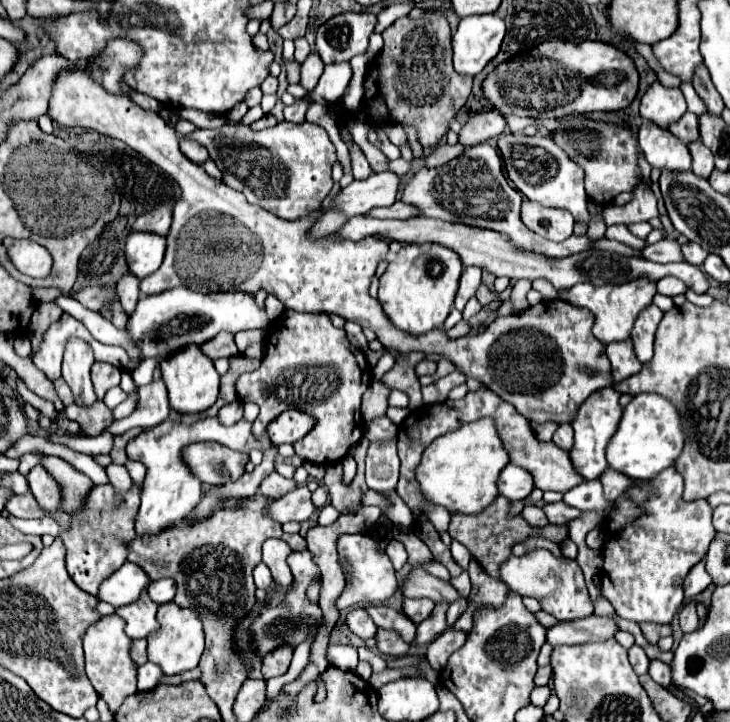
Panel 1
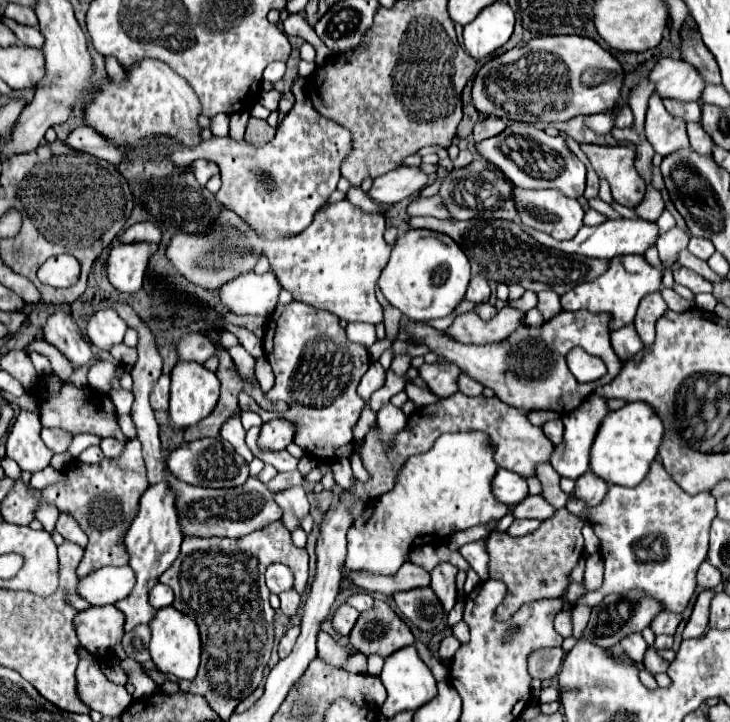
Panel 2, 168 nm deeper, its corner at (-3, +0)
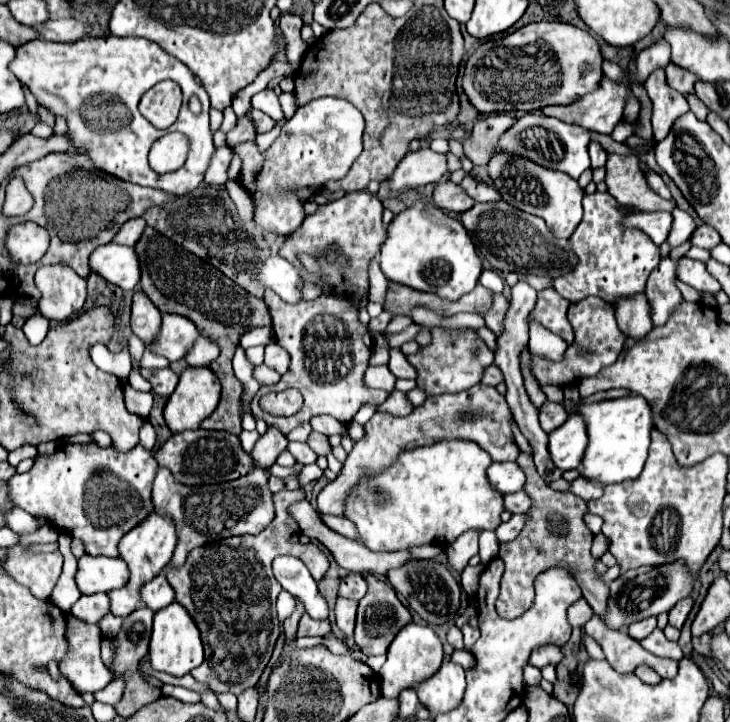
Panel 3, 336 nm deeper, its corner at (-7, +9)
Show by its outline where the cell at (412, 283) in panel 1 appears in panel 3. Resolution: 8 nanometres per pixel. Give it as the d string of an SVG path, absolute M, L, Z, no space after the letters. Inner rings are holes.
M416 202L390 222L378 262L390 282L406 284L418 292L432 292L450 302L472 292L482 272L482 260L466 228L428 202Z

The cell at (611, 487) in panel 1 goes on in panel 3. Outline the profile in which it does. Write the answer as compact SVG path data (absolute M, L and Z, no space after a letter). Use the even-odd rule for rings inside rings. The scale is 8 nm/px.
M578 476L574 482L572 482L572 488L570 492L580 496L582 500L596 500L602 496L602 488L600 484L592 484L592 480L584 480L584 476Z

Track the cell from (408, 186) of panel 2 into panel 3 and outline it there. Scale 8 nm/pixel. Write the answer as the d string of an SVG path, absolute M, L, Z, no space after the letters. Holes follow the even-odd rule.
M420 148L418 152L408 152L396 166L394 174L388 178L390 190L420 188L426 184L436 184L446 176L446 156L430 148Z

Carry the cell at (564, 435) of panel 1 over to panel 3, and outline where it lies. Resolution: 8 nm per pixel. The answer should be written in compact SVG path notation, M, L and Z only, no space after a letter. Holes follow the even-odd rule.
M546 402L542 408L540 408L540 426L544 432L552 432L556 428L560 428L568 418L568 412L562 404L556 404L556 402Z

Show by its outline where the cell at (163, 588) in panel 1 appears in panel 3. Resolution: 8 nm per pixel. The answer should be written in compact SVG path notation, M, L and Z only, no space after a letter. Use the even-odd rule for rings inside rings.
M160 574L160 576L156 576L156 580L150 580L148 584L144 584L140 592L142 592L142 602L148 608L152 608L154 612L174 602L172 586L168 584L168 580L166 580L164 574Z

